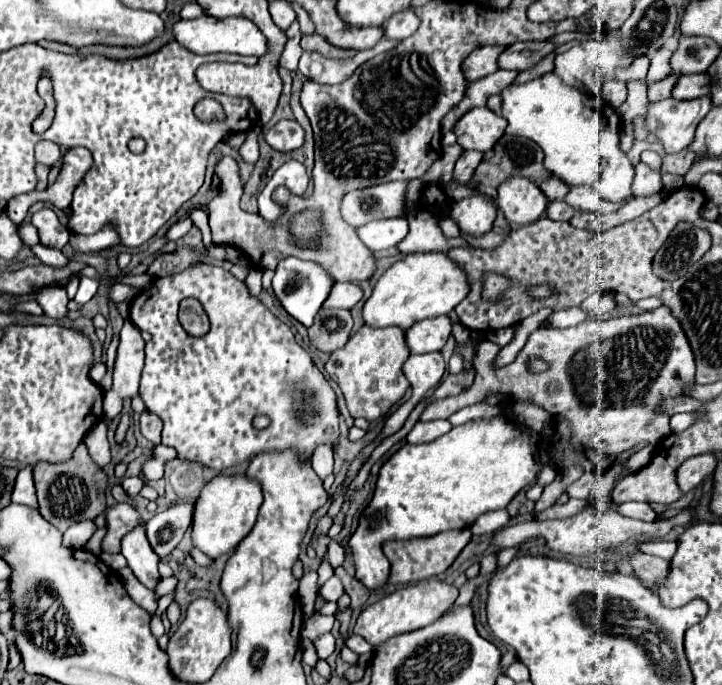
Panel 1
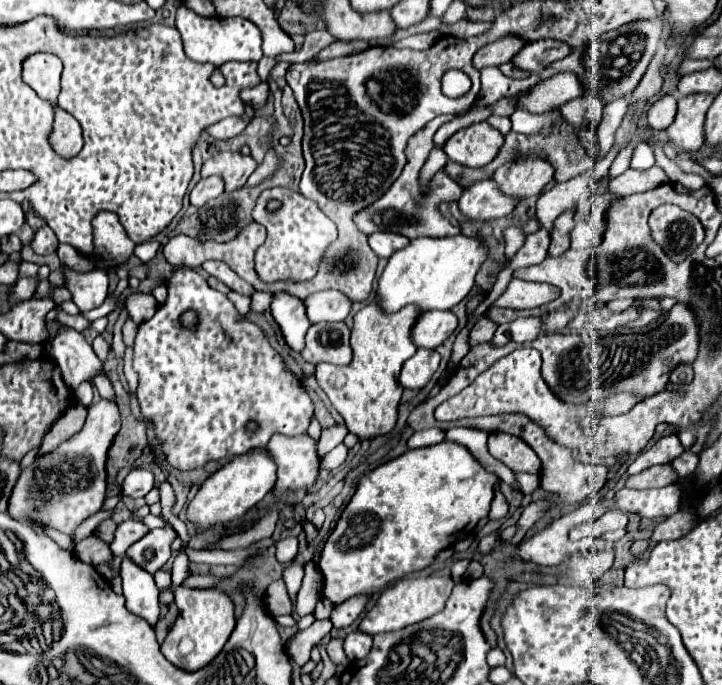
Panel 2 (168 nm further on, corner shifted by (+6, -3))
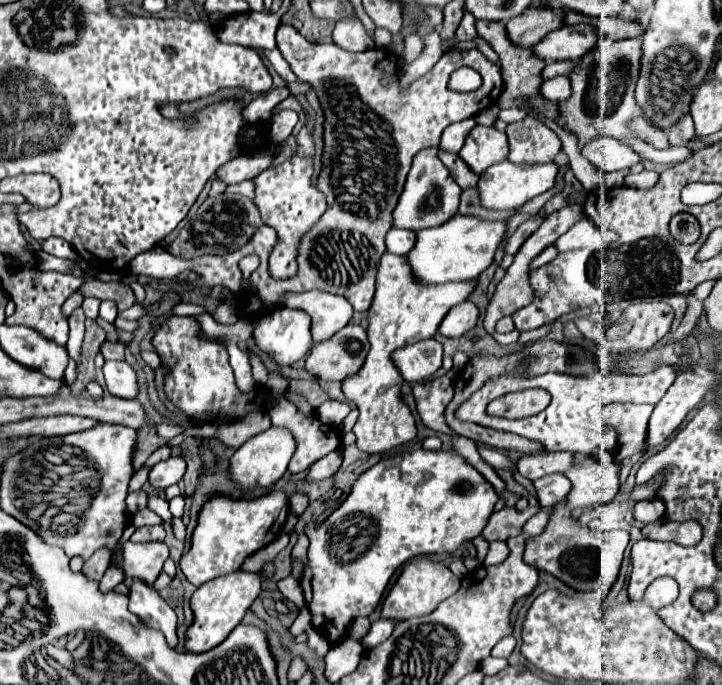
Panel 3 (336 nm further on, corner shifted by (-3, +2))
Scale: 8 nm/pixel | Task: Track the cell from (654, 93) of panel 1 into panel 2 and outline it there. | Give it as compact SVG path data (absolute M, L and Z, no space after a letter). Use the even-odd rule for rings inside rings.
M666 94L650 106L648 124L656 130L664 130L666 126L672 124L674 114L676 114L676 98L672 94Z

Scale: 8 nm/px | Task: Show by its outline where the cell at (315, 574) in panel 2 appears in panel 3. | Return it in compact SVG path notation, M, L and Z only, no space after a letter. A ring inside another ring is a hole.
M303 607L303 611L297 615L293 625L289 627L289 633L291 633L291 637L299 637L307 627L311 627L311 613L309 613L309 609Z

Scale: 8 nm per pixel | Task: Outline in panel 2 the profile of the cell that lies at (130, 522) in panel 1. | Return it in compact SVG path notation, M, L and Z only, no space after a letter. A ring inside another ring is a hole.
M130 518L130 520L120 522L118 528L116 528L116 534L114 534L114 540L112 540L112 544L110 544L112 554L114 554L114 556L124 556L126 550L128 550L134 542L138 542L142 536L146 536L146 534L148 534L148 528L146 528L140 520Z

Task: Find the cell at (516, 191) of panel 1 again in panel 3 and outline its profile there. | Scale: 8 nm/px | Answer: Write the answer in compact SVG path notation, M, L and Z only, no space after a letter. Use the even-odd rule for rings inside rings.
M527 115L523 121L509 123L509 161L513 163L549 163L555 161L561 141L543 121Z

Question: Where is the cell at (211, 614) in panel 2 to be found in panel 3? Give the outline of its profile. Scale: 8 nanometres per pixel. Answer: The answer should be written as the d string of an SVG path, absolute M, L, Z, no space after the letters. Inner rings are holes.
M233 571L223 577L215 577L207 583L203 583L191 597L191 607L195 613L195 621L187 631L185 637L185 647L191 653L203 653L213 647L217 647L243 619L245 611L253 605L253 601L261 593L261 577L257 573L249 571Z

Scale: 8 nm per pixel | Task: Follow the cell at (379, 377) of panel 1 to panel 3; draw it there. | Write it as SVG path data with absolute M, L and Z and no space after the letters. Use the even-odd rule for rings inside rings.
M385 253L377 267L377 291L369 307L369 355L365 365L353 377L343 381L343 393L359 409L359 419L353 427L357 435L357 447L369 455L385 455L387 451L409 443L415 439L417 429L409 407L401 401L403 377L391 361L391 353L399 347L411 345L421 339L431 339L447 311L463 303L475 289L477 279L469 285L459 285L459 281L447 285L423 285L415 279L407 257Z

